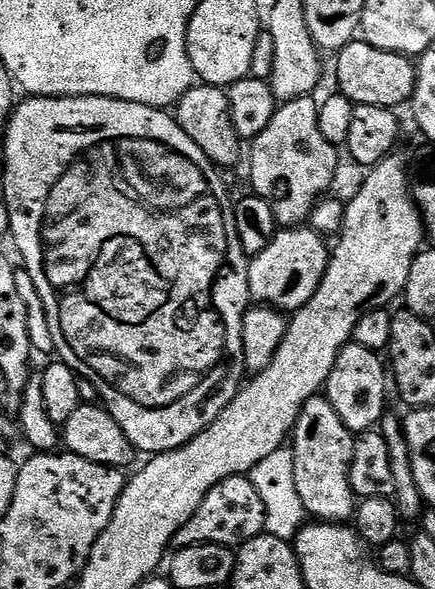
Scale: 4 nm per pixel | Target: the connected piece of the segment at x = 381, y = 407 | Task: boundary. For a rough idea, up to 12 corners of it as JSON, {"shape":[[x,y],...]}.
{"shape":[[349,342],[325,395],[352,434],[388,411],[384,357]]}

